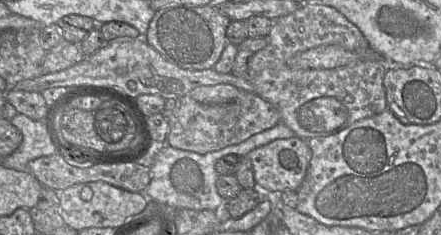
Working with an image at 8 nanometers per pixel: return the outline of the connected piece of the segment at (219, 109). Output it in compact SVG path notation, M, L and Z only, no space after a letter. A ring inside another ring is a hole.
M242 92L236 99L223 104L202 104L188 95L166 99L162 115L169 125L168 146L198 154L239 144L280 122L278 111L270 103L248 92Z

